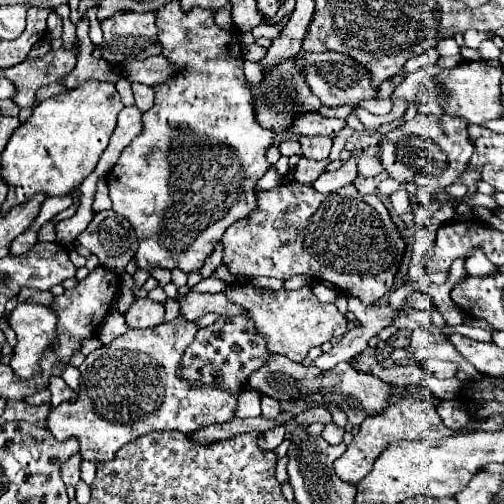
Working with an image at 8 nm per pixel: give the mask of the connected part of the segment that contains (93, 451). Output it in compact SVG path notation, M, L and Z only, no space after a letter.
M175 318L173 322L163 322L159 326L141 330L141 328L129 328L125 334L117 336L111 344L105 344L85 356L85 362L79 366L81 372L81 386L77 392L77 398L73 402L63 402L61 406L53 408L49 412L49 430L57 440L67 440L75 436L81 444L79 454L87 462L109 462L117 456L117 450L125 446L127 442L137 440L139 436L161 430L161 428L177 428L181 432L195 432L211 424L223 424L231 422L235 418L237 410L237 396L239 392L231 394L219 384L203 384L203 382L191 382L183 380L179 376L181 358L185 348L191 344L191 338L197 334L195 322L185 322L185 318Z

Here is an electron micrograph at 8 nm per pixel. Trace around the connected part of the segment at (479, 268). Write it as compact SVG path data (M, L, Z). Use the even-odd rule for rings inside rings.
M479 250L471 260L465 262L465 270L473 278L487 278L487 276L493 276L499 272L499 268L493 262L489 262L486 256L479 254Z

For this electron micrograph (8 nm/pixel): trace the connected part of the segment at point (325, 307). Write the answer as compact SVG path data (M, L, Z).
M223 264L215 268L211 276L227 284L223 294L229 298L229 302L245 308L245 316L255 322L255 330L265 338L269 352L283 354L293 362L303 362L309 348L321 346L323 342L339 338L347 332L347 318L333 304L321 304L313 296L311 286L305 286L303 290L257 288L251 278L235 276Z

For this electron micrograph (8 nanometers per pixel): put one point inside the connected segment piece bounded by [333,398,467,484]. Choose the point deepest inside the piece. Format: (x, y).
(411, 419)

